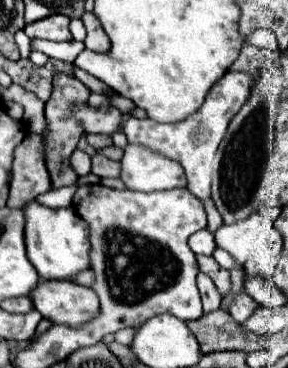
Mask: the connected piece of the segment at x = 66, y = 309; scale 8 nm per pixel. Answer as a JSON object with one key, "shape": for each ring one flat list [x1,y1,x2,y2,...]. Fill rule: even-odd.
{"shape":[[38,281,36,289,32,289,30,299,34,301,34,309,42,313,42,317,50,319,52,323,66,323,70,327,84,325,86,321,94,319,100,311,100,303,96,293,90,287,82,287,74,281]]}

